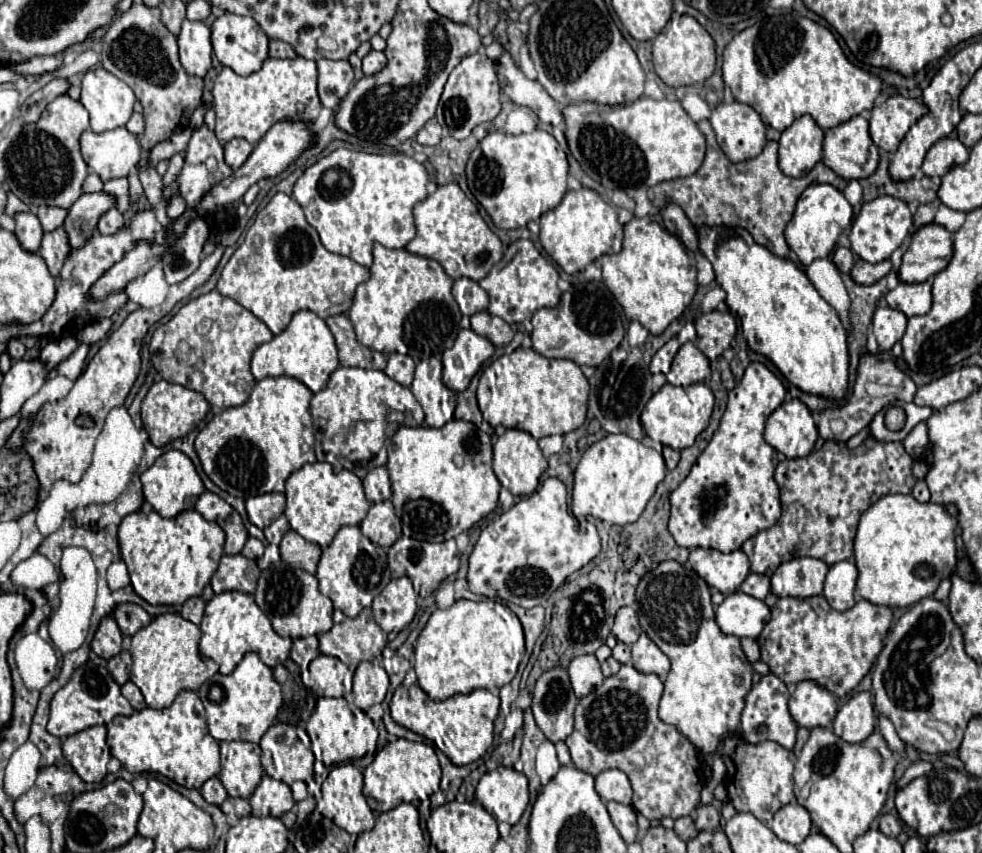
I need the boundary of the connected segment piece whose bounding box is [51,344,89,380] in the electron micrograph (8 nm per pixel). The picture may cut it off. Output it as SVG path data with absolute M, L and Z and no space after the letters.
M79 344L77 350L67 358L67 362L61 362L59 364L59 370L55 370L55 374L51 374L51 376L63 374L69 380L75 380L83 372L83 364L85 364L87 352L89 352L89 344Z

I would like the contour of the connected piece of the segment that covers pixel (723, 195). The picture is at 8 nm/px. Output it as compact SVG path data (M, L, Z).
M699 120L697 128L707 138L707 154L705 154L705 162L701 164L701 168L687 178L661 182L647 190L653 206L663 208L665 204L669 204L673 200L675 204L679 204L683 208L687 218L697 228L701 228L701 226L737 228L739 226L739 228L749 230L753 240L757 244L765 246L767 250L771 250L775 256L789 258L789 246L785 242L783 230L793 216L795 202L797 202L799 194L809 184L815 184L815 182L831 184L837 190L843 190L849 184L845 178L839 178L833 170L827 170L827 166L823 166L823 162L815 164L815 168L803 178L785 176L777 166L777 142L767 142L759 156L733 164L729 158L725 158L723 150L719 148L709 120Z

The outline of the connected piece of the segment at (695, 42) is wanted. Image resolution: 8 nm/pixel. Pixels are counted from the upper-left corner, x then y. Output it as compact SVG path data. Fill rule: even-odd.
M673 16L653 42L653 64L667 86L701 84L715 70L715 42L693 16Z

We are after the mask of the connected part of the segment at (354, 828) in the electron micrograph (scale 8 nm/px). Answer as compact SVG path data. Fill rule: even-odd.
M343 764L343 766L335 766L327 780L323 782L323 816L331 818L339 828L347 830L349 834L361 834L367 832L375 826L375 816L371 812L371 808L365 802L365 796L361 792L363 788L363 774L361 770L357 770L351 764Z

